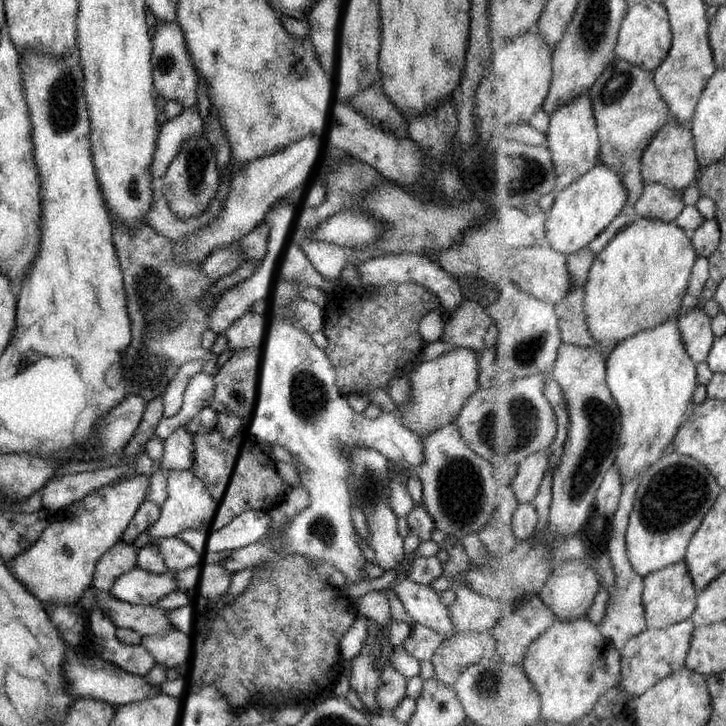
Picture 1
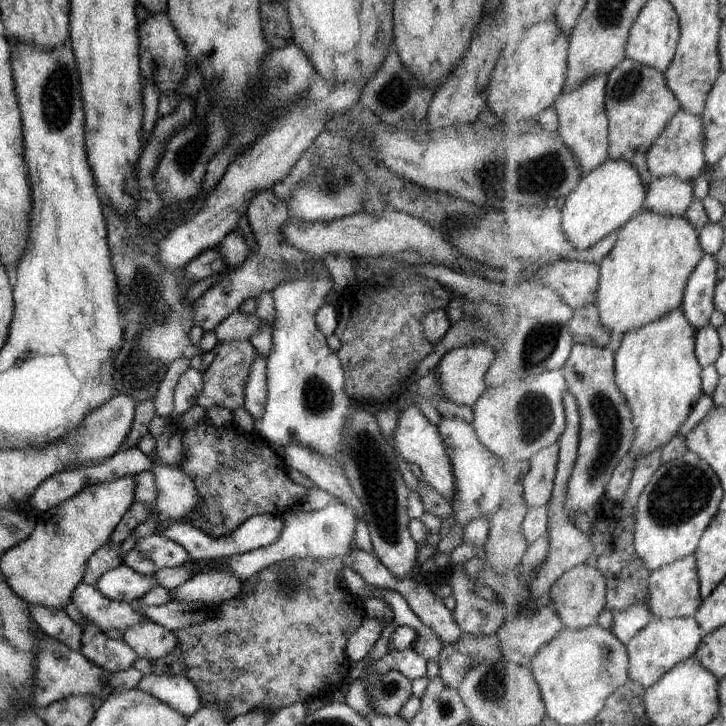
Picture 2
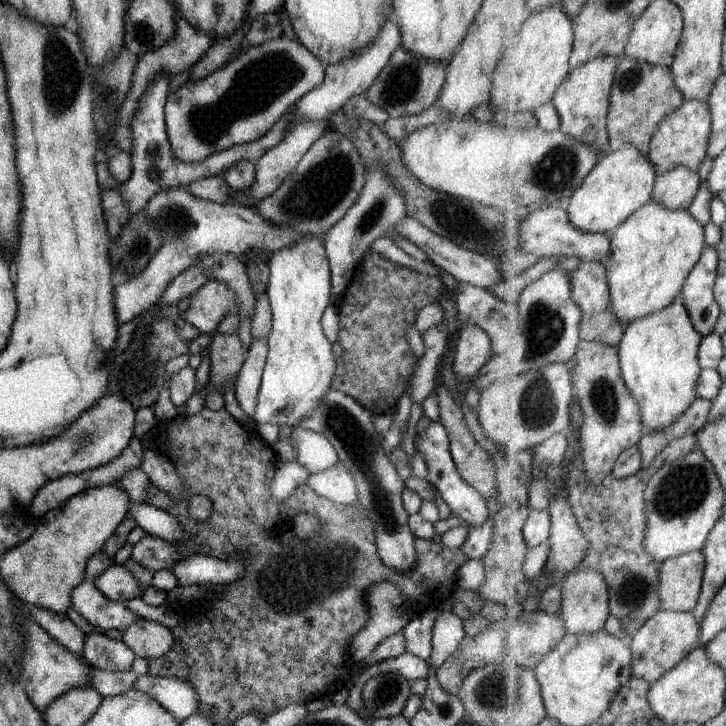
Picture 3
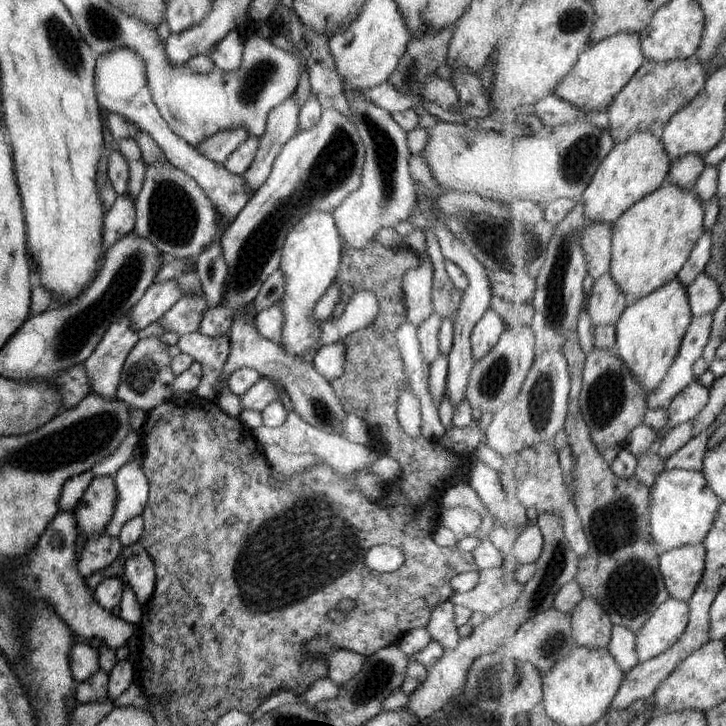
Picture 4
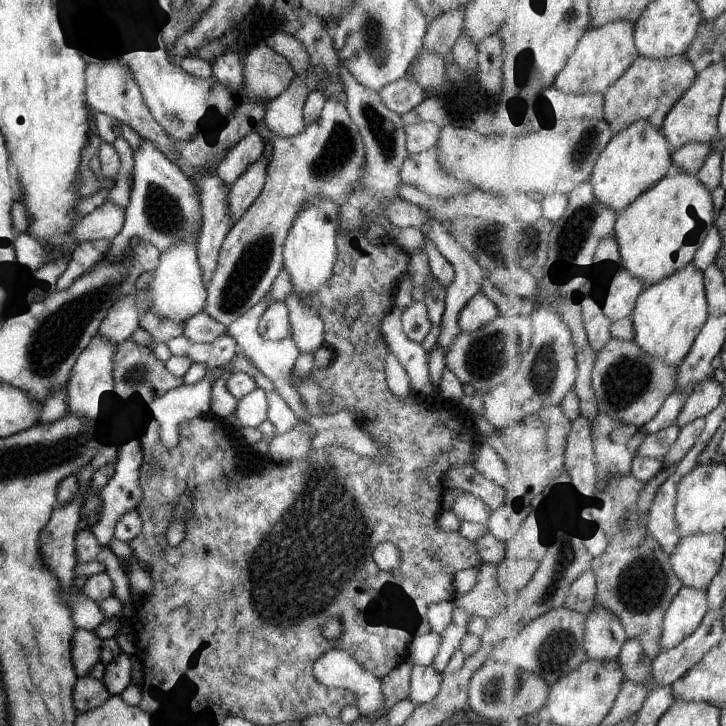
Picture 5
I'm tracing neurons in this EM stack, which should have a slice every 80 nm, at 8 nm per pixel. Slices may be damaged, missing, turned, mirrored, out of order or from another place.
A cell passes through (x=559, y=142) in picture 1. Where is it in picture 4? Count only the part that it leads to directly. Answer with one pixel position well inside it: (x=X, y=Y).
(x=607, y=67)

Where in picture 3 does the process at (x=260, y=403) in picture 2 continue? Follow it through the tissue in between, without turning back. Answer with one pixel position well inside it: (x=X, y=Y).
(x=246, y=389)

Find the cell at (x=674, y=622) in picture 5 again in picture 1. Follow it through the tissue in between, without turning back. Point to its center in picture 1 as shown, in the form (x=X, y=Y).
(x=656, y=653)

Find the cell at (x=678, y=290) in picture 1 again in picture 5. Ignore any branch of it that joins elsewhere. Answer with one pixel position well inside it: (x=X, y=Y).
(x=659, y=235)

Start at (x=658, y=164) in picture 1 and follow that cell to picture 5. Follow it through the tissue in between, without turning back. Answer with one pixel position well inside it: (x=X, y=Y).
(x=696, y=119)

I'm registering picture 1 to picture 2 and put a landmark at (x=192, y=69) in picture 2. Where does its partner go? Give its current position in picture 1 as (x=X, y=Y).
(x=202, y=71)

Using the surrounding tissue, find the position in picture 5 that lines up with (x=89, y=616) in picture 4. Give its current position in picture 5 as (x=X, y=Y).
(x=83, y=606)

